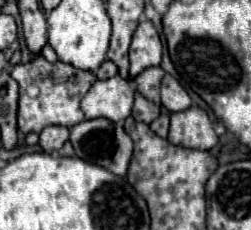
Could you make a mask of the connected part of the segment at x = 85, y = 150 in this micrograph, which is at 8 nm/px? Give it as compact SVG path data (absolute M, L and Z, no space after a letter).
M106 118L84 120L70 128L70 142L78 158L102 166L116 176L126 176L134 144L122 124Z

